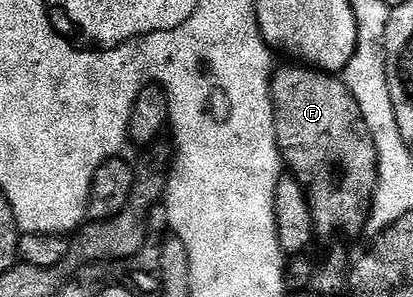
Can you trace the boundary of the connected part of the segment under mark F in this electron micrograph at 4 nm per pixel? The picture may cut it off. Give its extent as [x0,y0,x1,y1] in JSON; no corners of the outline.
[271,66,378,236]

